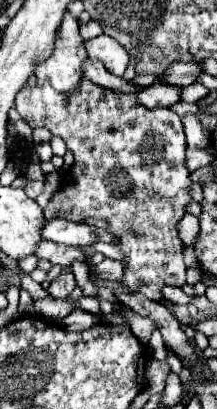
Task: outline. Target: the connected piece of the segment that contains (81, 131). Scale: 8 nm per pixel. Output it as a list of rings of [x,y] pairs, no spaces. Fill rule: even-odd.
[[[83,80],[79,92],[61,94],[49,84],[45,86],[25,86],[17,94],[17,112],[31,128],[47,128],[53,136],[61,136],[67,148],[73,152],[75,162],[67,174],[63,186],[53,194],[45,208],[45,216],[73,218],[81,222],[83,218],[97,218],[109,224],[109,232],[119,238],[117,248],[123,250],[123,278],[119,280],[131,292],[143,294],[149,300],[159,302],[163,286],[181,286],[185,282],[185,262],[183,262],[183,240],[179,238],[177,224],[187,214],[187,204],[191,198],[191,178],[185,166],[185,134],[179,116],[171,108],[147,110],[135,104],[135,96],[123,92],[107,92],[89,80]]]

